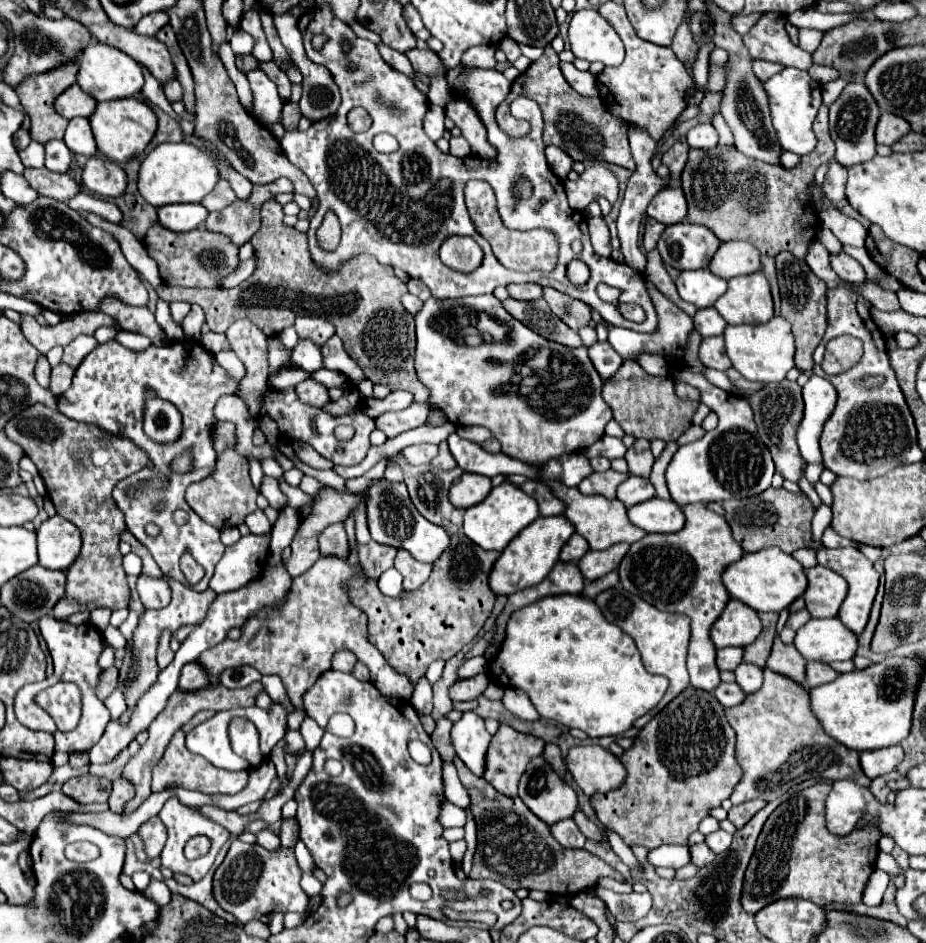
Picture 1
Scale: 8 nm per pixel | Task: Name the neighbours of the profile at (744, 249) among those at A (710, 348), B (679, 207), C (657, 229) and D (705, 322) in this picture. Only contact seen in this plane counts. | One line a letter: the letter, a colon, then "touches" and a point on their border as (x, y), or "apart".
A: apart
B: apart
C: apart
D: apart

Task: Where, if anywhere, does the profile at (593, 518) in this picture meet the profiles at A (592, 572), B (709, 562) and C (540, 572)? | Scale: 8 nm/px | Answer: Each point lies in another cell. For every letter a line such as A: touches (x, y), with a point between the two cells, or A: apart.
A: touches (610, 546)
B: touches (639, 539)
C: touches (570, 521)

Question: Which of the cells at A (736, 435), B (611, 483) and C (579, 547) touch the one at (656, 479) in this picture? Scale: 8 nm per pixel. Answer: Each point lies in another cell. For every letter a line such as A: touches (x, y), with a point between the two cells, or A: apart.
A: touches (665, 471)
B: apart
C: apart

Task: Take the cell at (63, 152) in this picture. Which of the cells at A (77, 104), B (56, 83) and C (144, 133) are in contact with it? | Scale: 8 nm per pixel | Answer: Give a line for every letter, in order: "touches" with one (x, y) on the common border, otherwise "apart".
A: apart
B: touches (52, 139)
C: apart

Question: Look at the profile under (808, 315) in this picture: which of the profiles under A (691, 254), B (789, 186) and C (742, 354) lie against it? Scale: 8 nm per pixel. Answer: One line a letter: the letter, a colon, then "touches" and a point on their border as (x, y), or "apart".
A: apart
B: touches (790, 253)
C: touches (793, 337)

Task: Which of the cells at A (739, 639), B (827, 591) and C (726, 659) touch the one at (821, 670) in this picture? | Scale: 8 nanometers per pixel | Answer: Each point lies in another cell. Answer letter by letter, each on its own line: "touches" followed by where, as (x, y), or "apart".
A: apart
B: apart
C: apart

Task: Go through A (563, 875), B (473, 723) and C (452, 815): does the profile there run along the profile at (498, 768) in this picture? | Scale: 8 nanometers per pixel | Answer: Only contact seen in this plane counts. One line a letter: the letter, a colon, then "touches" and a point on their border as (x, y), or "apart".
A: touches (496, 789)
B: touches (486, 754)
C: apart

